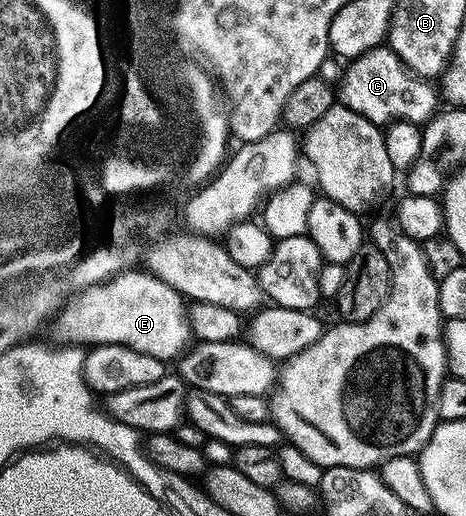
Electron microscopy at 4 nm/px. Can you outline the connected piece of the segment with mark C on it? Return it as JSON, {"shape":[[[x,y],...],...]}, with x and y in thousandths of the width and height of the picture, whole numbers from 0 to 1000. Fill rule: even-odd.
{"shape":[[[811,89],[760,114],[762,134],[740,151],[738,203],[811,244],[841,236],[901,242],[940,211],[936,169],[880,141],[873,126],[833,89]]]}

